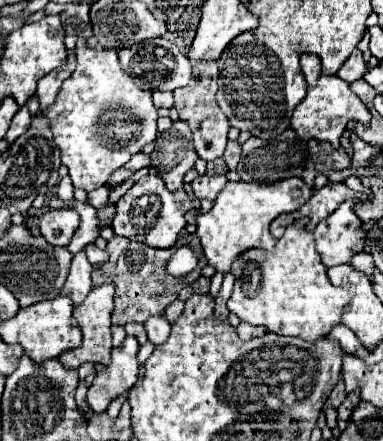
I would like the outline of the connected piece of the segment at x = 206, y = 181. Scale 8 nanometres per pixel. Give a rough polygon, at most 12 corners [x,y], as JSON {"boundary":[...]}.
{"boundary":[[199,176],[193,180],[197,198],[215,200],[225,176]]}

